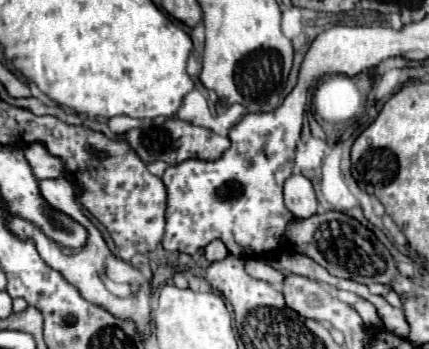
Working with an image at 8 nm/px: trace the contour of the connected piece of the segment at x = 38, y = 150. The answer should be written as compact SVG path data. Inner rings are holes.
M30 144L30 146L26 146L24 148L24 156L26 156L28 164L32 166L32 172L34 172L34 176L38 180L64 176L62 160L54 158L52 154L48 154L42 144Z

